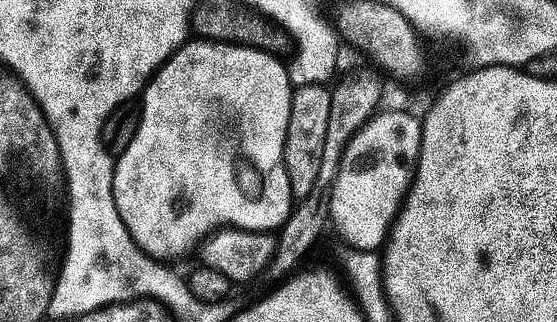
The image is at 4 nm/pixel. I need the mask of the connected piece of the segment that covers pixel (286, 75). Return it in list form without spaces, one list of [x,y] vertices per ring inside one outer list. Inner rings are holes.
[[[193,40],[173,54],[148,82],[147,109],[142,111],[147,118],[138,115],[138,127],[134,127],[131,143],[118,155],[113,188],[120,218],[144,254],[160,262],[173,262],[169,260],[187,255],[195,244],[197,246],[203,239],[222,229],[219,218],[227,218],[224,227],[260,232],[279,232],[289,222],[293,195],[289,172],[283,162],[283,150],[290,128],[293,87],[288,67],[284,63],[282,66],[274,56],[266,50],[247,46]],[[219,62],[223,62],[224,66],[231,66],[231,62],[247,66],[247,90],[251,90],[251,98],[243,102],[243,106],[247,106],[247,110],[243,110],[243,138],[247,138],[247,142],[251,142],[251,138],[255,138],[255,142],[263,138],[263,134],[247,134],[247,122],[263,122],[263,130],[267,130],[267,150],[263,150],[263,146],[251,146],[255,155],[250,165],[267,174],[267,183],[256,198],[243,191],[239,170],[234,174],[219,174]]]

